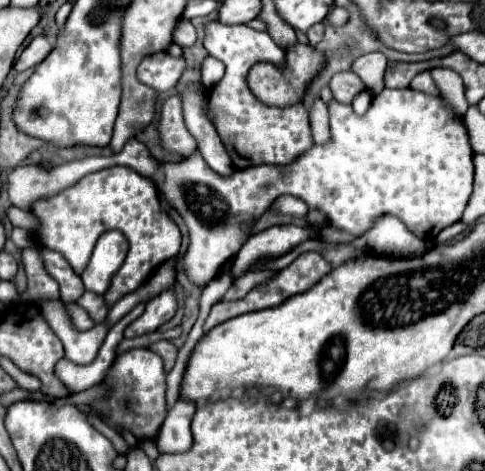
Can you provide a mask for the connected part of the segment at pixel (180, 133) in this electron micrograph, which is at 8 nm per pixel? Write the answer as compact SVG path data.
M168 97L162 105L160 139L170 153L178 153L180 157L189 157L197 148L195 139L184 125L182 101L178 97Z

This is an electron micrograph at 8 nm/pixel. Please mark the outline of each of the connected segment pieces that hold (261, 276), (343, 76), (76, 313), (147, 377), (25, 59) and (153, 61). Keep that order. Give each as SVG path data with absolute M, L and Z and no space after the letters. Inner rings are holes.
M256 271L256 273L246 273L238 279L234 279L232 287L224 293L224 301L234 301L234 299L242 299L250 289L258 287L262 281L270 279L274 275L274 271Z
M352 71L336 73L336 75L332 77L332 81L330 81L330 89L332 89L334 99L336 99L338 103L346 103L346 105L350 105L352 99L354 99L358 93L366 91L362 79L360 79L356 73L352 73Z
M72 303L72 305L66 305L66 309L68 309L68 313L70 313L70 317L72 317L72 323L74 323L76 329L86 331L86 329L91 329L94 326L93 320L82 307L78 307L78 305Z
M130 349L116 357L114 365L110 367L106 379L108 385L112 385L112 391L108 399L96 405L102 419L114 427L124 425L128 427L136 439L154 439L158 435L158 429L162 427L162 421L166 417L166 373L164 373L164 361L160 355L156 355L150 349Z
M46 35L34 37L32 43L22 51L22 55L20 55L18 63L14 65L12 73L18 73L18 71L24 71L24 69L28 69L28 67L38 65L38 63L44 61L44 57L52 51L52 47L54 47L54 43L50 41L50 37L46 37Z
M167 52L154 53L142 59L138 67L138 79L144 85L154 87L158 93L164 93L178 83L184 69L183 57L174 58Z

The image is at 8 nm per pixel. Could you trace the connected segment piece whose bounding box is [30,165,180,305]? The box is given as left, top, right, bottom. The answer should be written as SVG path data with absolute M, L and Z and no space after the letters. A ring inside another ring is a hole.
M116 165L86 175L72 187L62 189L62 193L34 201L30 211L40 221L40 229L36 231L38 243L46 249L60 251L74 271L82 271L86 267L102 233L118 229L126 235L130 243L128 257L112 279L108 289L108 305L114 305L122 295L138 289L158 265L170 257L176 257L180 251L180 229L160 209L154 185L128 167Z

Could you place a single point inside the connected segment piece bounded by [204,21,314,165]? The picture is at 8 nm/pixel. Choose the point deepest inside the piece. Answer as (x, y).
(261, 135)

